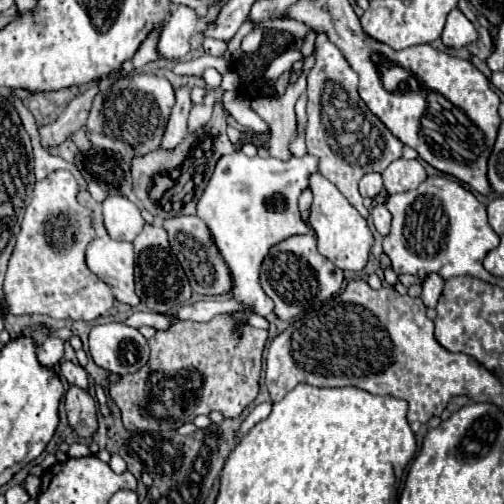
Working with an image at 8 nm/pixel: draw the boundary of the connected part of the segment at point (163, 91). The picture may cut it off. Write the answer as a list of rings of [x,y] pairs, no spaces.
[[[137,73],[115,81],[105,93],[97,93],[85,123],[87,139],[93,147],[113,151],[125,161],[155,151],[165,133],[169,113],[175,105],[173,87],[165,77],[153,73]]]

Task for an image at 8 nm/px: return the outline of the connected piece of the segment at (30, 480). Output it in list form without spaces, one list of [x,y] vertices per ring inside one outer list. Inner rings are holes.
[[[28,475],[23,481],[22,485],[30,498],[37,498],[39,489],[41,489],[41,479],[39,477]]]

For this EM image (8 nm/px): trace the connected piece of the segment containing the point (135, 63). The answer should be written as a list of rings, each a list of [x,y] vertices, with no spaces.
[[[159,31],[149,33],[149,37],[143,41],[143,45],[141,45],[141,49],[135,53],[135,57],[133,57],[131,61],[127,61],[127,63],[125,63],[117,73],[113,73],[113,75],[117,77],[117,75],[129,73],[129,71],[133,71],[133,69],[137,69],[137,67],[141,67],[141,65],[145,65],[145,63],[149,63],[149,61],[157,61],[157,51],[155,51],[157,37],[159,37]]]

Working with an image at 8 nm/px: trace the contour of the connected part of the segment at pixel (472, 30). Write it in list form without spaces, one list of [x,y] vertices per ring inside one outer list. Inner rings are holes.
[[[455,7],[449,15],[447,15],[447,23],[441,35],[441,41],[445,47],[453,47],[453,49],[461,49],[467,47],[469,43],[475,43],[479,39],[477,27]]]

